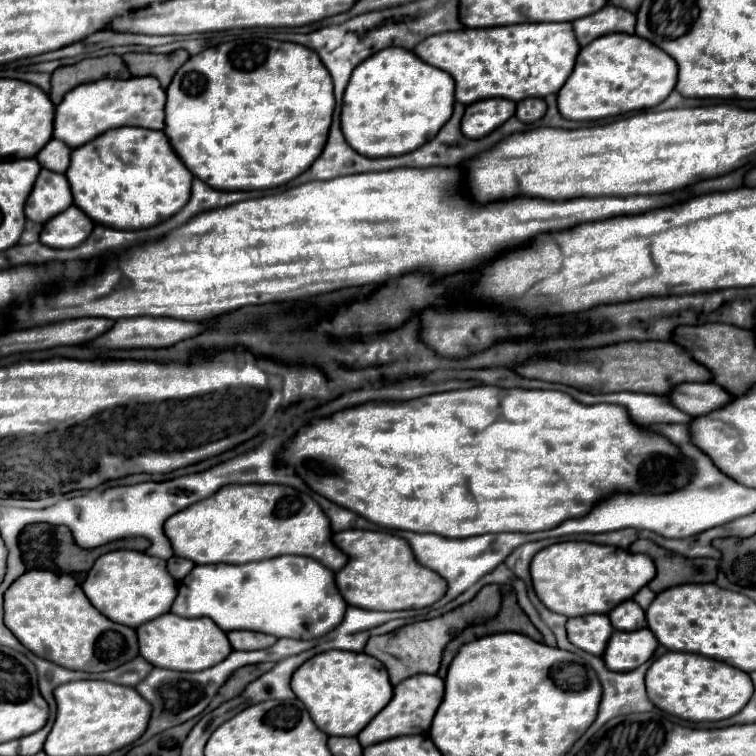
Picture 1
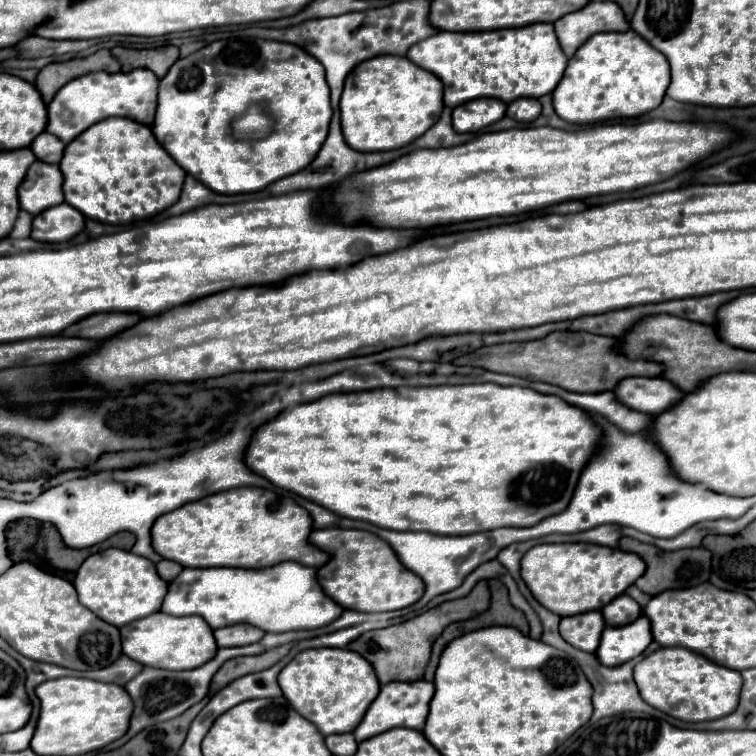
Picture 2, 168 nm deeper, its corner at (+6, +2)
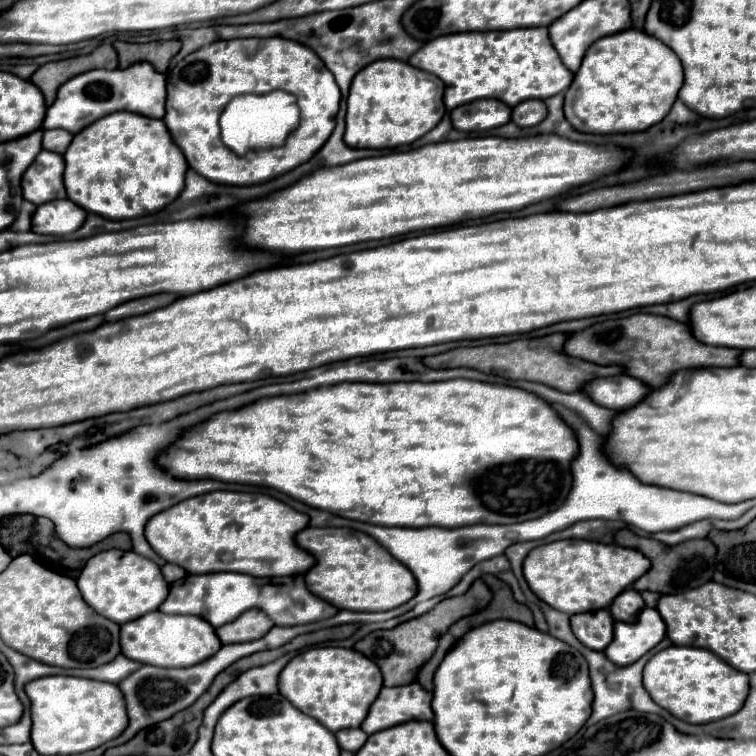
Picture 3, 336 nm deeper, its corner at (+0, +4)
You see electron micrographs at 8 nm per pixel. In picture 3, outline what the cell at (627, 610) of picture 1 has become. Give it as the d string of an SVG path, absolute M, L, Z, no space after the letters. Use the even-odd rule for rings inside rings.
M628 588L614 600L614 604L610 606L610 612L618 622L634 622L638 618L638 612L642 612L642 608L644 608L644 600L640 592L636 592L634 588Z

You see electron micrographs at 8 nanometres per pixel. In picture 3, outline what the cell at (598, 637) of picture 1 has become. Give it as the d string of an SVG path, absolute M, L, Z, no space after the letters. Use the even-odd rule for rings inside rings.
M596 610L596 612L584 612L574 614L570 618L570 626L574 636L592 650L604 650L606 644L612 640L612 628L614 618L608 610Z

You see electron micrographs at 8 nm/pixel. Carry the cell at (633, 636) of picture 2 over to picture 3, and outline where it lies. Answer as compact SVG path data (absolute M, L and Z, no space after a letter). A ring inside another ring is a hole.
M644 608L634 624L614 624L614 638L604 654L620 666L640 660L666 634L666 624L654 608Z

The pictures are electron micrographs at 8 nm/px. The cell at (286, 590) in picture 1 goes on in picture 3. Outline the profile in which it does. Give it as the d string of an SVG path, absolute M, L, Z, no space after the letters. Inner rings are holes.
M210 572L210 574L188 574L186 578L174 582L170 586L168 598L162 602L158 610L170 614L194 614L202 616L214 628L236 620L242 612L258 608L266 612L266 616L276 626L296 626L310 624L318 620L332 618L338 608L330 602L318 598L306 588L304 574L286 576L286 578L256 578L240 572Z

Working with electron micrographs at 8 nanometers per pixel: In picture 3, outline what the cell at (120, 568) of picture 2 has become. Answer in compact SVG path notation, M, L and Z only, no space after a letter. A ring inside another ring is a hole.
M106 550L92 556L78 576L78 588L86 604L90 604L98 614L114 620L116 624L126 624L144 616L146 612L158 610L162 600L168 596L168 584L152 560L138 556L136 552Z

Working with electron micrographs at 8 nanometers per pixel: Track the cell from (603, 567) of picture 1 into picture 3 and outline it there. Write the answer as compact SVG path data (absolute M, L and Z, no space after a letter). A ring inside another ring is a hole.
M558 540L550 544L542 544L530 552L524 560L524 578L530 590L550 604L552 608L578 614L592 612L598 608L610 608L612 600L630 588L646 570L650 568L650 560L634 550L622 548L618 544L600 544L588 540Z

